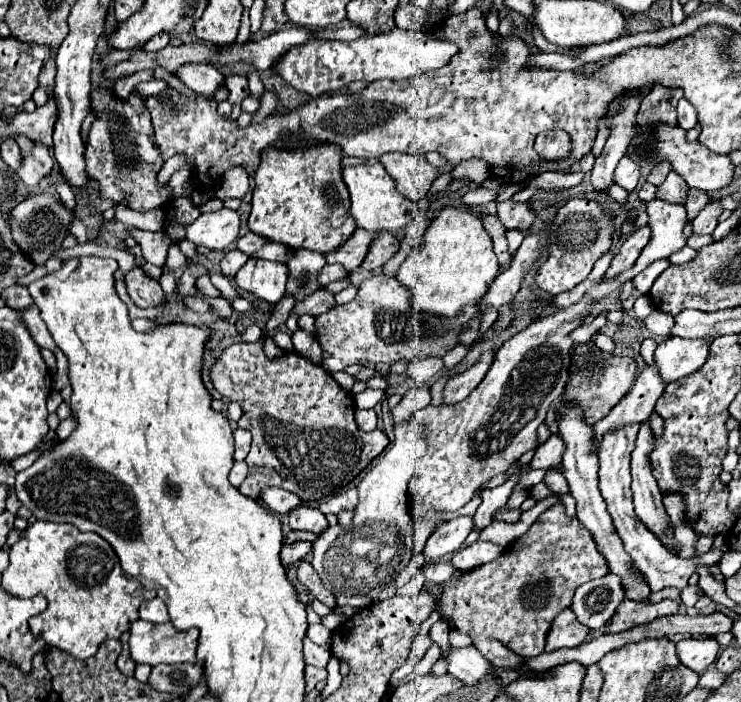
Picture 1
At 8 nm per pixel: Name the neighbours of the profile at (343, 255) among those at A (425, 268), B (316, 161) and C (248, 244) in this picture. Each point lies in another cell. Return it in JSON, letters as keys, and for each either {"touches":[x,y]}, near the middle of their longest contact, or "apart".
{"A":"apart","B":{"touches":[342,244]},"C":"apart"}

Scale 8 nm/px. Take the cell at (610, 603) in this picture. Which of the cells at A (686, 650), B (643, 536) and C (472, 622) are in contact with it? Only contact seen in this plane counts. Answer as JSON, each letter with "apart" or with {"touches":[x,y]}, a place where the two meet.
{"A":"apart","B":"apart","C":{"touches":[582,584]}}

